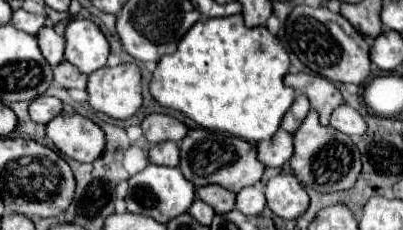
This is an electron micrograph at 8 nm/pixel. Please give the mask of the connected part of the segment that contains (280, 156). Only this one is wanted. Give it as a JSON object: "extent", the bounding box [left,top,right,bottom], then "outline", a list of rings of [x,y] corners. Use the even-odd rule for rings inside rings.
{"extent":[259,129,293,167],"outline":[[[279,129],[271,139],[259,143],[259,161],[265,167],[281,167],[293,155],[293,135]]]}

